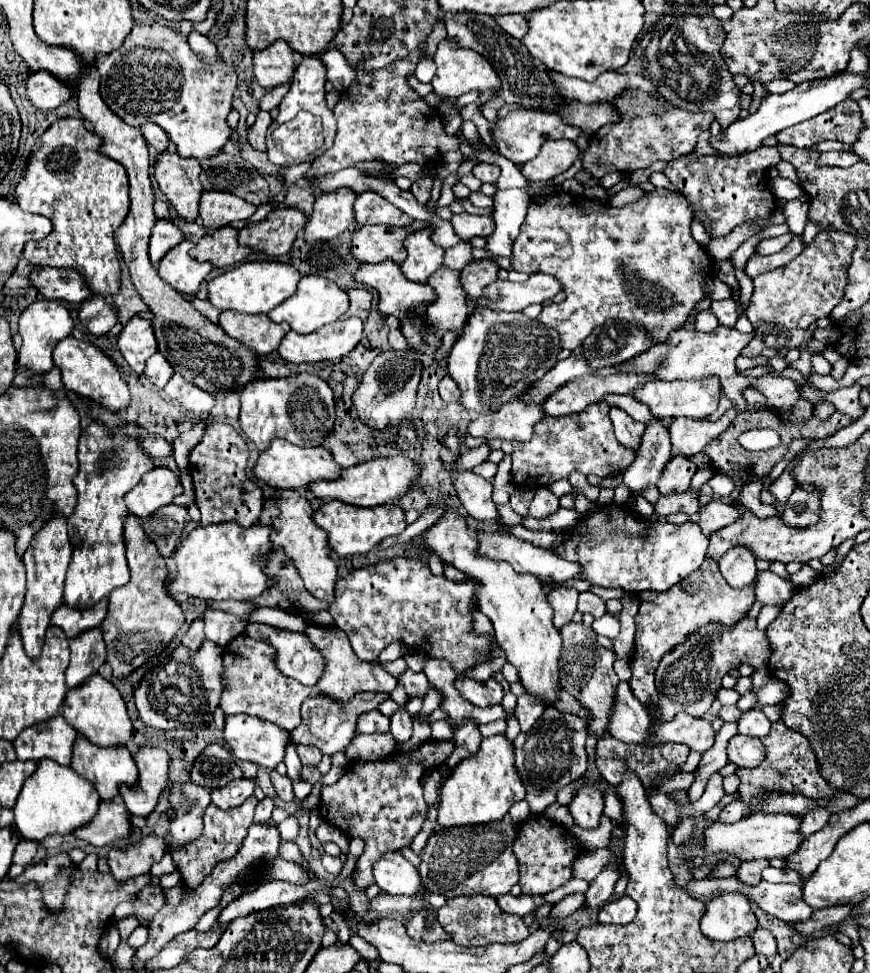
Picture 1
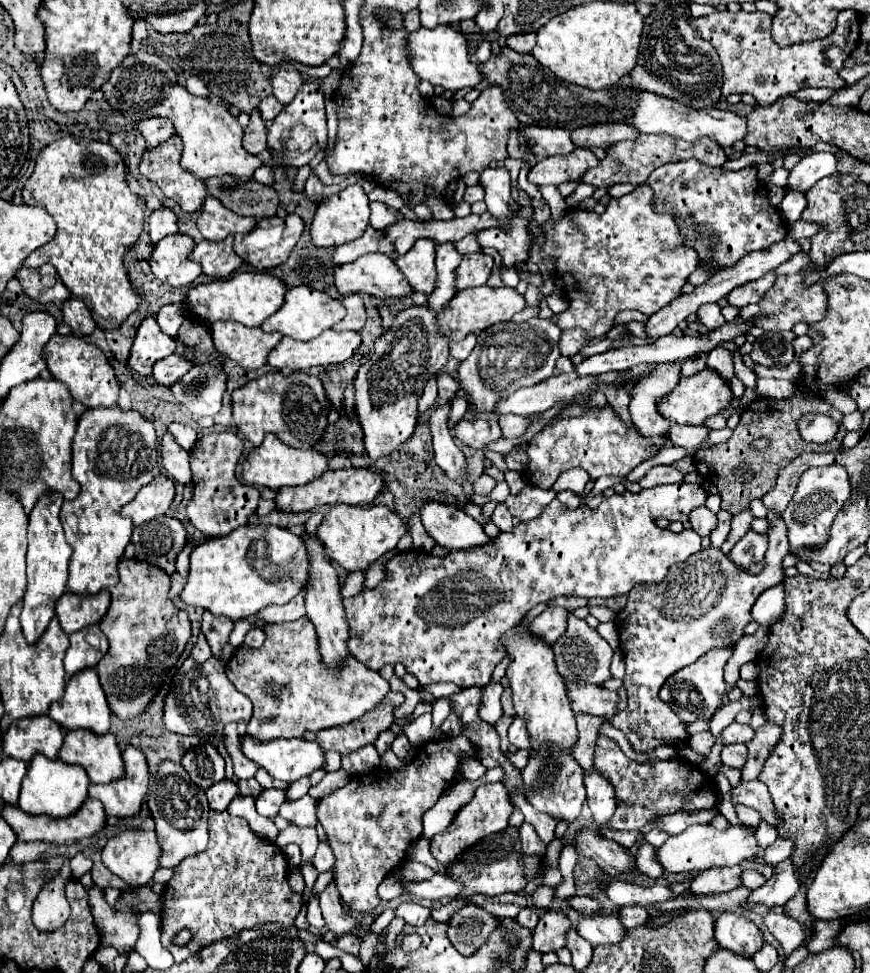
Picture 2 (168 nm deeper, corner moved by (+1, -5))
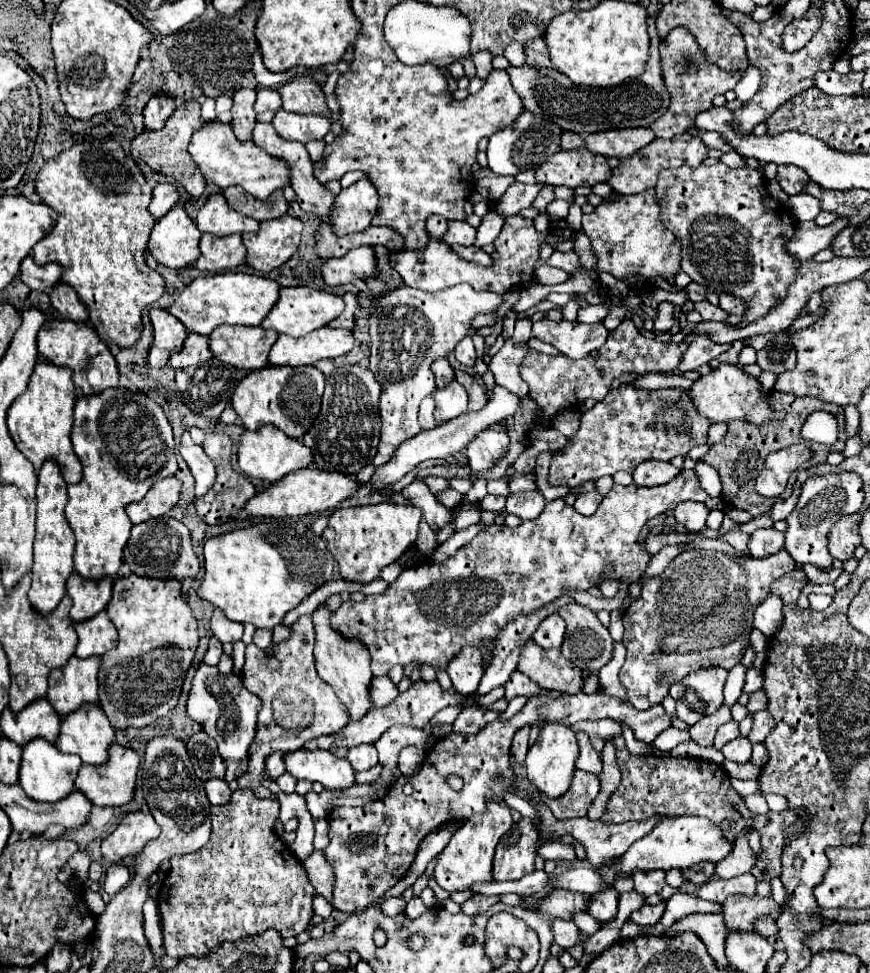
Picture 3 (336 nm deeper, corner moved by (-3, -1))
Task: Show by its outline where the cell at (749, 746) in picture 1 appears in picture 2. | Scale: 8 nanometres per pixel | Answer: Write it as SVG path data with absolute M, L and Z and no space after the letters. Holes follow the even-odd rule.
M725 745L721 751L721 761L723 765L729 765L733 769L743 769L743 765L747 763L747 747L745 745Z

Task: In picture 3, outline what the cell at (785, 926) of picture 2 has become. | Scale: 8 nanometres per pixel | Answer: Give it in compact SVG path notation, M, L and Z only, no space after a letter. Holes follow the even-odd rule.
M759 917L753 923L753 931L767 939L771 935L777 935L777 925L775 925L775 921L771 921L771 917Z

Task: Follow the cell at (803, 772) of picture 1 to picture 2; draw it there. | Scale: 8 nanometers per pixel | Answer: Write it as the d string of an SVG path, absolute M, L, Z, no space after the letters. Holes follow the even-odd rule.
M767 723L761 729L757 729L757 733L751 741L745 743L749 749L749 759L747 759L747 765L741 769L743 781L753 781L759 777L759 773L763 771L765 759L771 755L771 751L775 749L775 745L781 739L781 733L783 733L783 729L779 725Z

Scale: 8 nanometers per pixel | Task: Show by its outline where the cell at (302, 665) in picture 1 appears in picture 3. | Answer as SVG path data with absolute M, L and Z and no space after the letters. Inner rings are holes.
M257 629L255 631L255 637L253 637L253 643L259 647L259 649L267 649L271 645L271 631L267 629Z

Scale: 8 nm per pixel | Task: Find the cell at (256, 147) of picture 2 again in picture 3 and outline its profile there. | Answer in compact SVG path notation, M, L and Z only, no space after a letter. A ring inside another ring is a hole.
M237 89L233 93L233 107L231 107L231 127L235 137L241 141L251 139L251 129L255 125L257 113L253 109L255 103L255 91L253 89Z

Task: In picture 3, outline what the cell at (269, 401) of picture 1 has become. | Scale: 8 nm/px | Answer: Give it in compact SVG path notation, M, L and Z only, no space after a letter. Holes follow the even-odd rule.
M273 367L251 371L245 375L231 395L231 405L241 417L245 429L259 429L261 425L275 425L285 435L301 439L319 415L319 401L323 395L325 377L317 367Z

